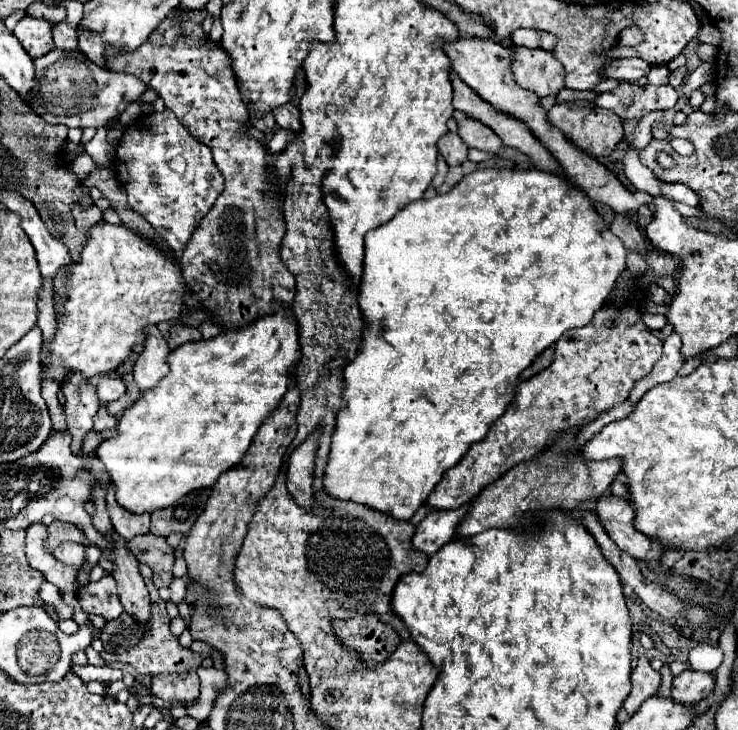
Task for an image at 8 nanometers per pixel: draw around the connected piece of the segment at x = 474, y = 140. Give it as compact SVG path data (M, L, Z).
M471 117L461 119L457 125L459 125L457 133L465 141L467 147L489 151L489 153L497 153L499 151L501 139L487 125L481 125L479 121L473 121Z

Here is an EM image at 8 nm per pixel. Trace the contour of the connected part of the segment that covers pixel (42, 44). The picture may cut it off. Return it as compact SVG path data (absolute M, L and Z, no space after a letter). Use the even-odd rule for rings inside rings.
M25 15L17 23L13 35L21 41L25 51L33 59L37 59L37 57L47 55L53 49L53 31L51 29L53 29L53 25L49 21Z

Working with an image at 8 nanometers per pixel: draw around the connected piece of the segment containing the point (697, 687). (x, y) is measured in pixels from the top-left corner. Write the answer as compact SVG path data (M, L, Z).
M686 669L673 679L673 699L679 703L697 703L705 699L715 687L715 677L711 673Z

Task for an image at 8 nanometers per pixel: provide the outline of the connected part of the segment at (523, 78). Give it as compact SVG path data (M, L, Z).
M527 47L511 49L515 49L513 77L519 87L535 93L537 97L557 95L565 87L565 69L553 53Z

